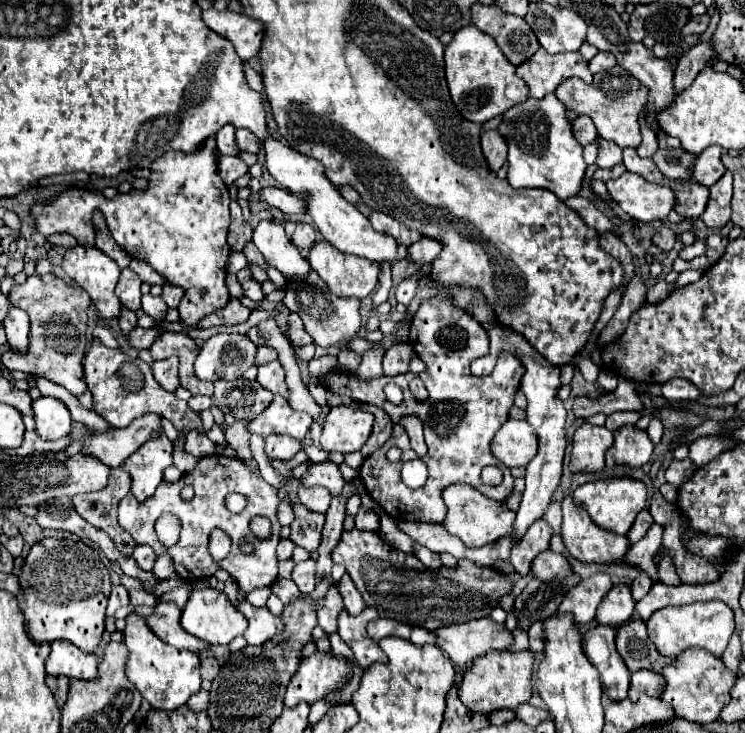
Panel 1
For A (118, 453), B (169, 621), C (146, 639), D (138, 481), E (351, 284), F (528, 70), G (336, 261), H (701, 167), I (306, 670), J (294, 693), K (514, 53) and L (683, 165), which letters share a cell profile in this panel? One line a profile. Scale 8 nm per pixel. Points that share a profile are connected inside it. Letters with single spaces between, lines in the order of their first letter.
A
B
C
D
E G
F
H
I J
K
L

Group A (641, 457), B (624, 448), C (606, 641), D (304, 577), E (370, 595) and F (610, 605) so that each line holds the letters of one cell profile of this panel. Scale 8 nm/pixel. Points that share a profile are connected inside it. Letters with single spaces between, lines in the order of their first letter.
A B
C
D
E
F

